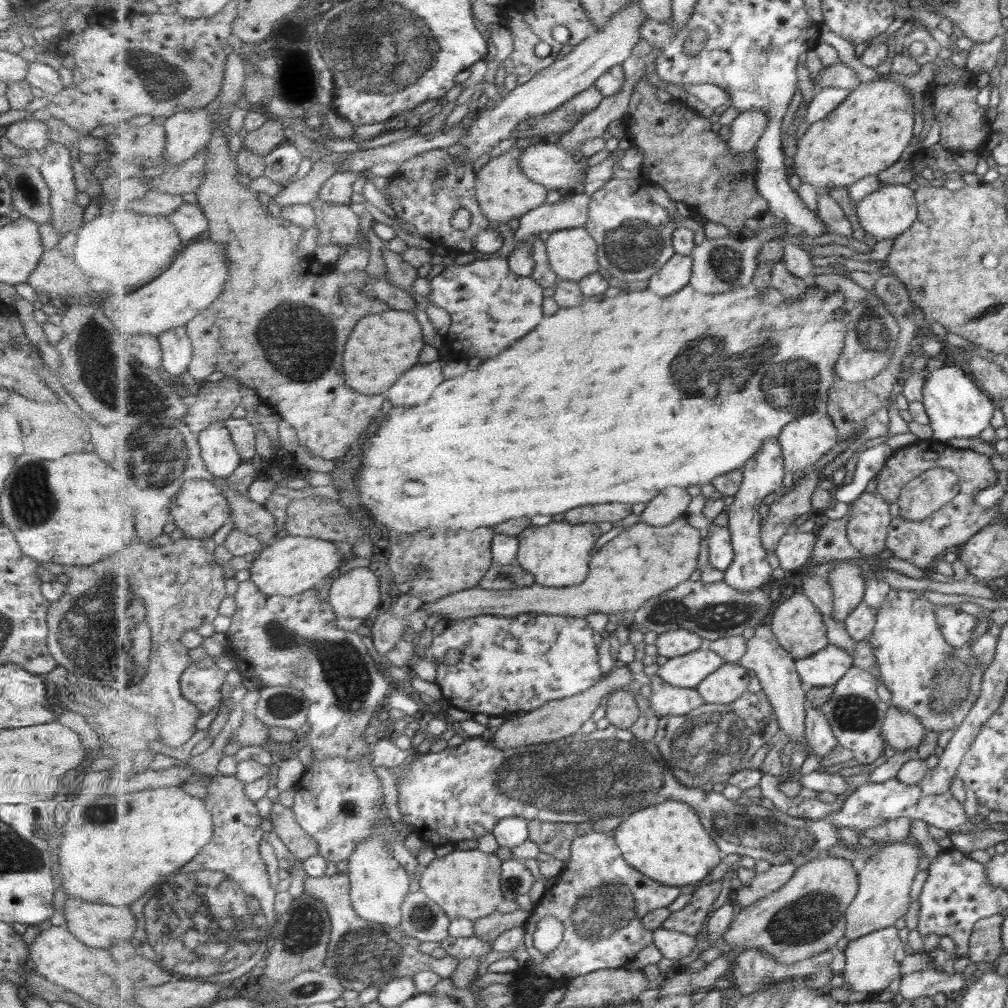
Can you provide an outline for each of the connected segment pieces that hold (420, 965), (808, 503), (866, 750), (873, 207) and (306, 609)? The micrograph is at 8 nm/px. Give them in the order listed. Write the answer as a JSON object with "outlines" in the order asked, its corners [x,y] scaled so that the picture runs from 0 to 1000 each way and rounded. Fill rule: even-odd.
{"outlines":[[[[344,867],[307,869],[302,878],[304,885],[323,898],[325,913],[329,918],[329,932],[322,962],[334,968],[344,982],[357,985],[368,977],[378,979],[394,969],[411,969],[420,962],[431,962],[438,970],[446,970],[453,962],[454,950],[438,948],[434,952],[426,946],[418,945],[418,934],[404,927],[398,918],[378,918],[358,911],[348,894],[347,871]]],[[[812,468],[803,469],[792,476],[791,482],[781,486],[764,500],[763,510],[756,516],[756,536],[760,546],[770,549],[774,536],[786,526],[787,518],[795,510],[807,506],[806,493],[813,479]]],[[[844,662],[834,676],[827,679],[826,690],[813,704],[817,704],[820,714],[827,723],[831,738],[846,745],[847,754],[856,758],[866,758],[870,752],[877,750],[878,740],[882,739],[876,728],[876,717],[879,714],[883,697],[878,697],[870,688],[871,676],[866,669],[852,662]]],[[[876,184],[851,200],[855,225],[870,238],[889,237],[910,218],[910,196],[900,184]]],[[[249,574],[237,578],[232,594],[235,607],[229,612],[229,620],[224,627],[227,637],[220,646],[231,651],[233,664],[245,675],[255,673],[263,682],[289,681],[302,687],[309,695],[302,738],[311,742],[313,756],[324,756],[328,752],[346,752],[352,756],[360,756],[360,752],[366,752],[366,756],[372,761],[389,763],[400,759],[406,752],[405,744],[396,744],[389,734],[363,735],[363,726],[372,702],[383,696],[392,681],[398,680],[381,670],[375,654],[370,655],[366,651],[360,633],[353,626],[340,625],[333,620],[336,611],[325,596],[316,593],[313,584],[289,592],[267,591],[259,587]]]]}

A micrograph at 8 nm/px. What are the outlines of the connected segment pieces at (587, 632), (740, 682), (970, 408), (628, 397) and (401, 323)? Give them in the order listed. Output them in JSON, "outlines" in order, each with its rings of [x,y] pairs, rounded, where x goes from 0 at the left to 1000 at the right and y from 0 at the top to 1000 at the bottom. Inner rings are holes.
{"outlines":[[[[521,608],[501,613],[501,610],[477,610],[458,613],[438,620],[431,628],[429,638],[422,643],[420,651],[431,657],[435,663],[433,679],[439,692],[449,701],[473,708],[503,712],[506,706],[519,704],[522,707],[534,703],[545,695],[554,695],[584,685],[596,676],[600,669],[594,661],[594,647],[588,633],[587,622],[581,613],[555,611],[552,609]],[[511,633],[515,643],[503,645],[499,637]],[[445,645],[455,645],[457,657],[451,660],[439,659]]],[[[721,658],[704,669],[690,684],[700,697],[723,699],[743,685],[744,674],[741,662],[735,658]]],[[[936,362],[931,367],[924,368],[915,383],[915,398],[921,422],[926,432],[924,435],[938,438],[944,435],[971,435],[971,430],[982,423],[981,417],[987,400],[975,390],[969,381],[945,363]]],[[[745,278],[741,285],[709,293],[692,290],[685,283],[658,296],[643,287],[624,287],[607,290],[596,300],[582,295],[576,304],[557,305],[549,313],[540,313],[534,326],[529,326],[517,338],[511,339],[505,346],[507,349],[503,347],[503,351],[495,351],[495,355],[485,355],[473,367],[461,369],[455,375],[441,377],[441,381],[432,387],[424,403],[390,405],[378,419],[376,427],[359,438],[360,462],[354,470],[356,476],[352,478],[358,490],[357,498],[384,526],[398,530],[410,530],[438,522],[468,527],[475,522],[489,524],[506,515],[528,514],[532,510],[561,510],[564,504],[580,500],[646,498],[658,484],[664,482],[683,485],[685,482],[705,479],[716,470],[735,465],[756,445],[759,438],[767,434],[772,435],[785,419],[793,417],[795,413],[820,409],[823,385],[831,375],[830,359],[840,343],[841,303],[830,307],[828,311],[820,311],[820,300],[824,300],[826,292],[828,290],[805,282],[803,289],[793,297],[781,297],[765,282],[757,287],[753,281]]],[[[387,307],[364,313],[356,319],[352,331],[348,331],[348,339],[344,339],[344,351],[340,361],[344,367],[344,379],[348,379],[348,385],[360,391],[380,391],[390,383],[390,379],[394,379],[400,369],[416,359],[420,341],[420,327],[410,309]]]]}

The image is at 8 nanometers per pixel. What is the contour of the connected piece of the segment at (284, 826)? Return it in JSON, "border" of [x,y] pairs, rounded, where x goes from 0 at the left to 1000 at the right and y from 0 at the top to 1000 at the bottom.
{"border":[[[274,797],[268,812],[271,824],[285,837],[293,852],[302,854],[317,847],[314,834],[297,818],[290,802]]]}

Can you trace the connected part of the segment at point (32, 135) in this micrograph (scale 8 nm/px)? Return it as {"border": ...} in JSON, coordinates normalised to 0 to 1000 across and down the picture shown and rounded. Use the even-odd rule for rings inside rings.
{"border":[[[25,119],[9,122],[5,125],[4,134],[11,143],[31,149],[40,148],[50,142],[48,138],[47,124],[39,119]]]}

